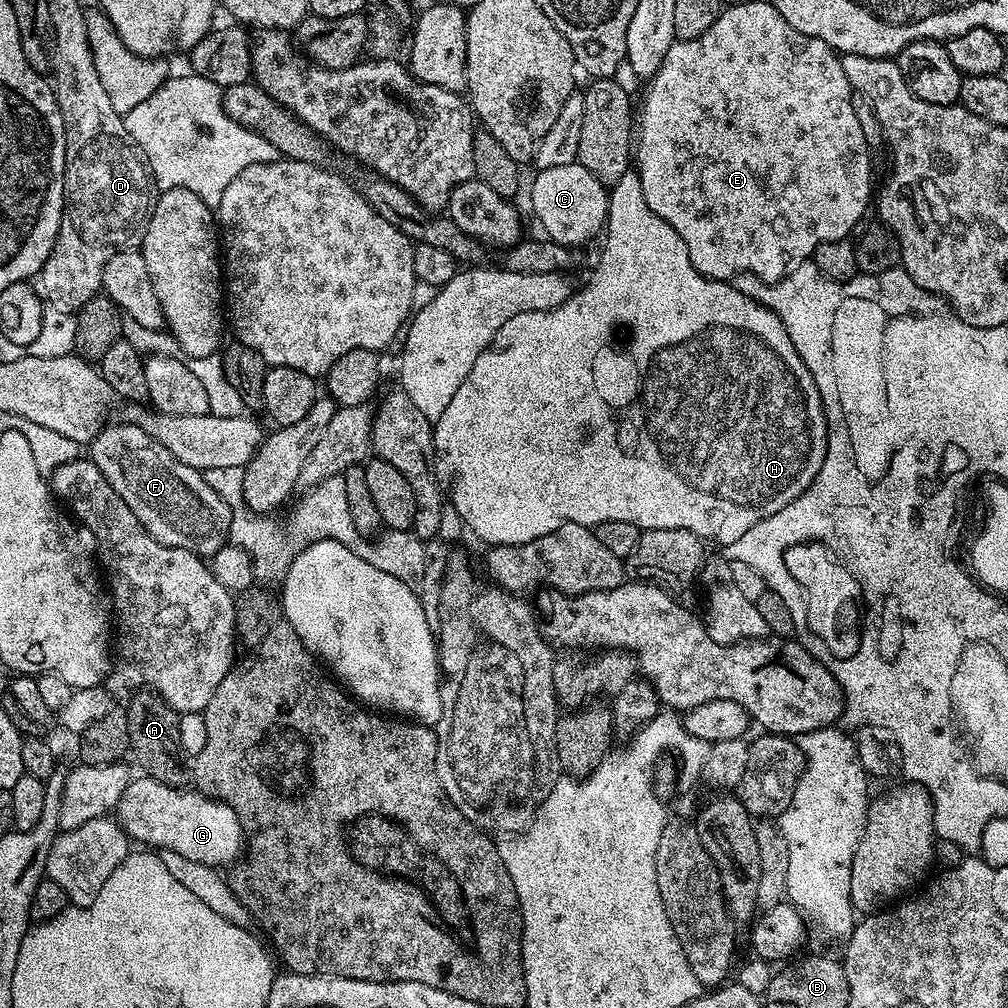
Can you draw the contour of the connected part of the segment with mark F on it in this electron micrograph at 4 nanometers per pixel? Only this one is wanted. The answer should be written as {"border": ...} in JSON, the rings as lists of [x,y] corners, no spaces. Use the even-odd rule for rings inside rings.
{"border":[[[121,422],[121,424],[112,424],[101,427],[100,433],[90,442],[90,458],[98,466],[98,470],[102,470],[102,474],[106,478],[106,482],[110,482],[110,486],[114,486],[114,490],[126,502],[126,506],[130,506],[130,510],[134,510],[134,514],[138,518],[138,522],[142,522],[142,526],[152,535],[158,542],[162,542],[166,546],[174,546],[175,548],[185,548],[196,553],[201,558],[211,558],[221,547],[226,544],[224,535],[228,532],[228,523],[232,520],[232,512],[229,501],[224,500],[214,490],[210,488],[209,483],[204,481],[204,473],[198,468],[186,466],[186,462],[178,462],[178,458],[174,458],[174,454],[170,454],[170,450],[166,450],[157,440],[152,440],[150,434],[146,434],[146,430],[142,430],[137,424]]]}

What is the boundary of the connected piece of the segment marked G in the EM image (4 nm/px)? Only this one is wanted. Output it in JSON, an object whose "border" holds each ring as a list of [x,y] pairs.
{"border":[[[140,774],[137,777],[137,780],[136,777],[129,779],[120,803],[114,809],[115,819],[129,841],[136,843],[137,840],[140,843],[137,845],[149,849],[182,854],[182,858],[199,864],[232,866],[241,859],[245,847],[244,831],[230,806],[221,800],[211,800],[199,790],[187,792],[187,787],[163,784],[153,776]]]}

